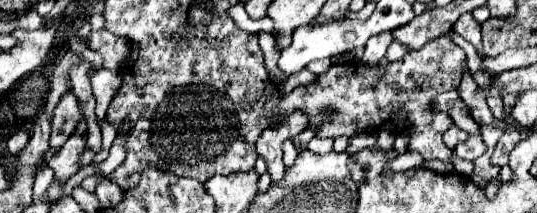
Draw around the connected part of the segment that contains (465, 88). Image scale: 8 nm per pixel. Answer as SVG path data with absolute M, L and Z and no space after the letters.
M464 67L464 75L460 83L459 96L465 102L466 106L471 110L471 116L479 122L479 124L493 124L497 128L503 128L507 130L507 124L501 120L501 122L495 122L493 120L493 114L487 106L485 97L483 96L479 86L474 81L470 70Z

